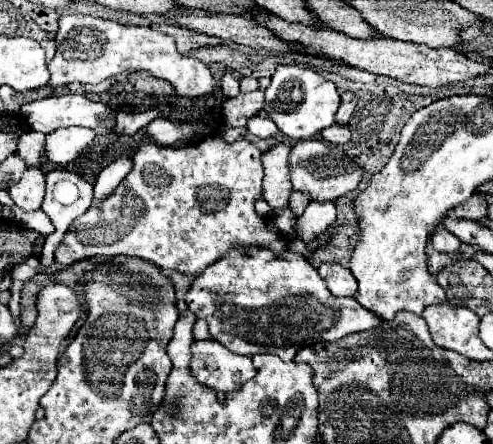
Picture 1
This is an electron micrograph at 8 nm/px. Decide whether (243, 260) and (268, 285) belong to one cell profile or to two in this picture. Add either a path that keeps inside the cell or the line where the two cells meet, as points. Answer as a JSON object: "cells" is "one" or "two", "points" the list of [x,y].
{"cells":"one","points":[[258,271]]}

